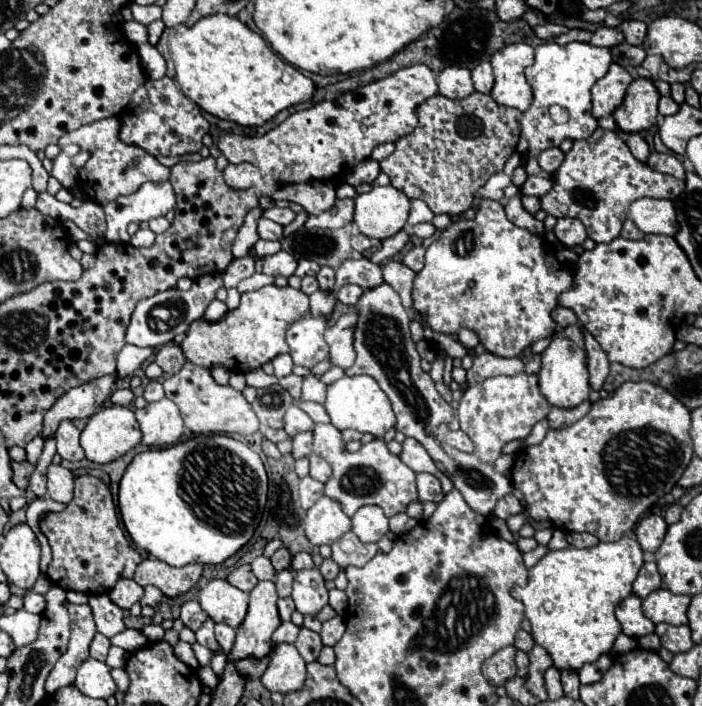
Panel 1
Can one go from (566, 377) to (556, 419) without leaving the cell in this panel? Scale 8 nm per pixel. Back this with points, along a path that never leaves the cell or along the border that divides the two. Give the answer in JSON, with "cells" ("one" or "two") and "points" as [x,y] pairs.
{"cells":"two","points":[[552,406],[561,407],[561,409],[573,409],[573,407],[578,407],[581,403],[583,403],[583,401],[587,400]]}

